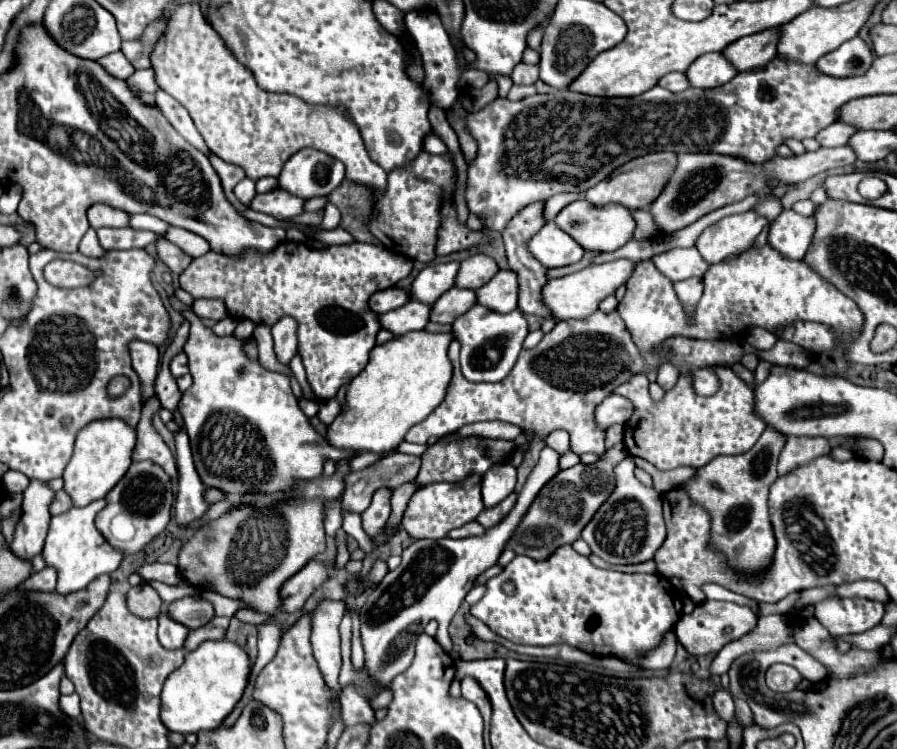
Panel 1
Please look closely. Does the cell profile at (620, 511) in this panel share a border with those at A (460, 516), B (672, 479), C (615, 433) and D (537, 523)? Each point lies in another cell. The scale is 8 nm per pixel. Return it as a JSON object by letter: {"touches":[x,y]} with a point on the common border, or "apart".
{"A":"apart","B":{"touches":[656,491]},"C":"apart","D":{"touches":[606,498]}}

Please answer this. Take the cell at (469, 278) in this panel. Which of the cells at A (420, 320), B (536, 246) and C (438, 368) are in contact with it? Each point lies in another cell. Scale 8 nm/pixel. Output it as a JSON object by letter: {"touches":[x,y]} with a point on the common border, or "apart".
{"A":"apart","B":"apart","C":"apart"}

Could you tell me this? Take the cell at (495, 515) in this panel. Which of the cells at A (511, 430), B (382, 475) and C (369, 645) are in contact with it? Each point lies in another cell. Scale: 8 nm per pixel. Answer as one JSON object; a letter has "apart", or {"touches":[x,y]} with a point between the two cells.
{"A":"apart","B":"apart","C":{"touches":[505,515]}}

